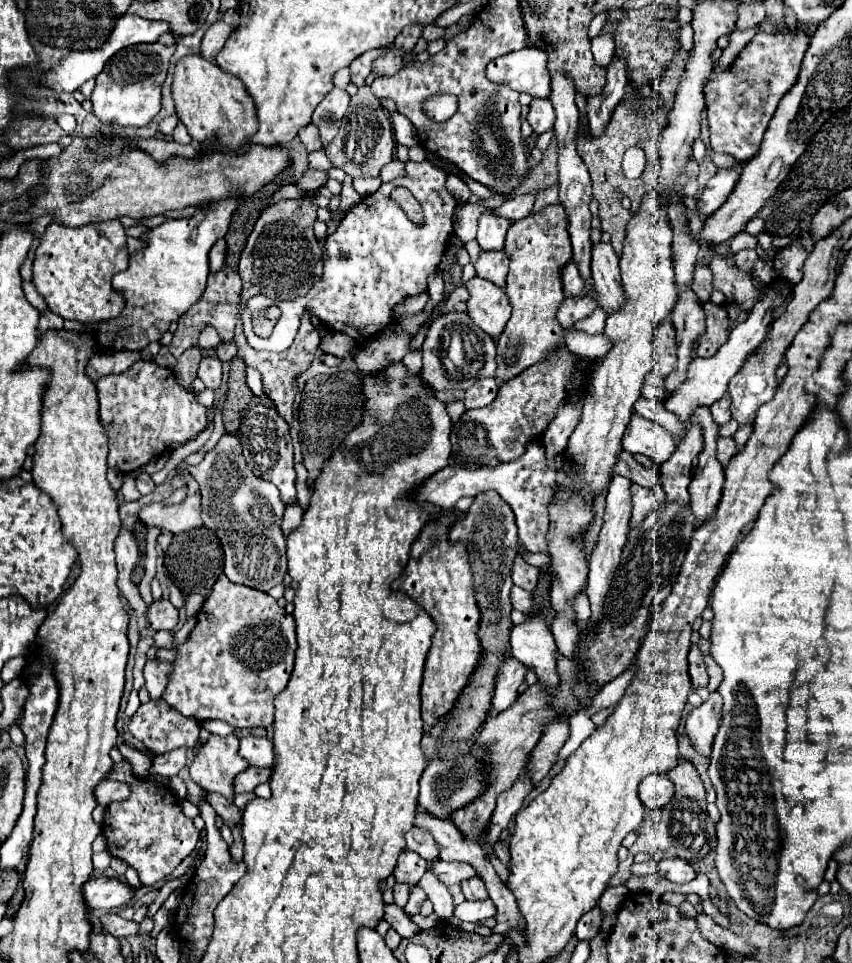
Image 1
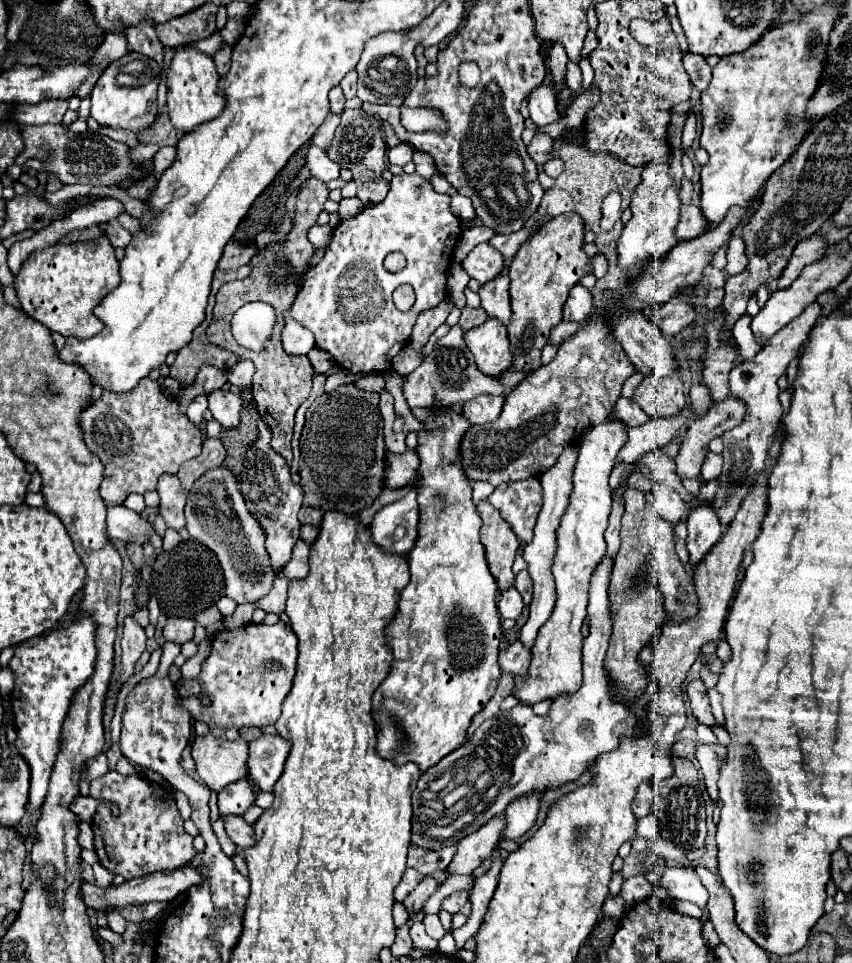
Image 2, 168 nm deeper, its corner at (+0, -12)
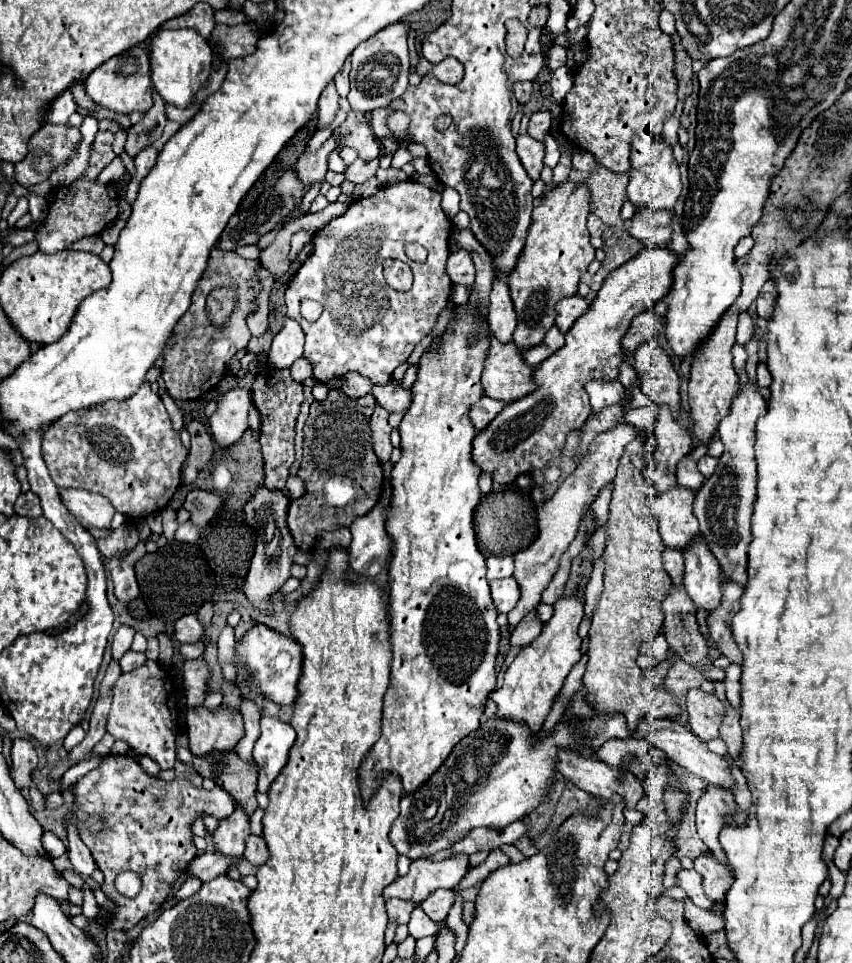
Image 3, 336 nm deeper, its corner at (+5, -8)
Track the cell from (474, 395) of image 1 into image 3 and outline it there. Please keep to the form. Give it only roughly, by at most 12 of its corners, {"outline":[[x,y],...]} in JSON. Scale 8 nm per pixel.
{"outline":[[483,396],[469,418],[477,432],[503,410],[503,402]]}

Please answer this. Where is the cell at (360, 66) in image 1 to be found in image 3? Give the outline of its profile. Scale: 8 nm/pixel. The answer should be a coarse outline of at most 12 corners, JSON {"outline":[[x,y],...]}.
{"outline":[[351,62],[333,78],[339,96],[349,94]]}

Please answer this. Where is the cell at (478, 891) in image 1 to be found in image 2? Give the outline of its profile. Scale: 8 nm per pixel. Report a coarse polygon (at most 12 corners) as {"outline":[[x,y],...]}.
{"outline":[[466,890],[454,892],[442,902],[442,908],[450,914],[468,902]]}

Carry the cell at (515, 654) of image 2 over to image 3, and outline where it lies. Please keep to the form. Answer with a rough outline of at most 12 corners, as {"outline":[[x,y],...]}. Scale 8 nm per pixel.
{"outline":[[531,610],[513,630],[511,646],[527,646],[541,634],[541,620]]}

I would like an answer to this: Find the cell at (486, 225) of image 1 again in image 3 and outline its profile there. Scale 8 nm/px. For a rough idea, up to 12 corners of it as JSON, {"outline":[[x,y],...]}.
{"outline":[[459,250],[449,256],[445,274],[457,286],[473,286],[471,254]]}

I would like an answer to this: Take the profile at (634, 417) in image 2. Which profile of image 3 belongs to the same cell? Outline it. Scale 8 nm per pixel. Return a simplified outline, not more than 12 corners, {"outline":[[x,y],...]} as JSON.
{"outline":[[589,380],[585,386],[593,412],[623,402],[617,380]]}

